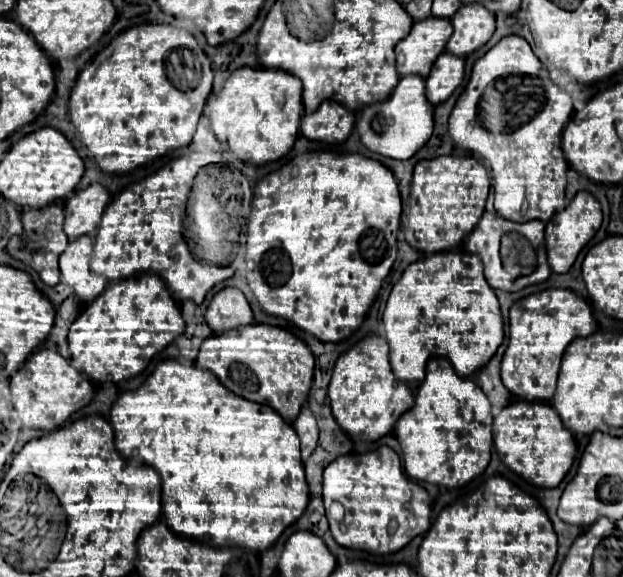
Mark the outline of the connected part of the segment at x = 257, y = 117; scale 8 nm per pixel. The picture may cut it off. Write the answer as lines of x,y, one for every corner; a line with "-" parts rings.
237,68
211,104
211,128
219,142
225,142
237,156
249,156
255,164
283,158
295,144
301,122
302,82
285,70

